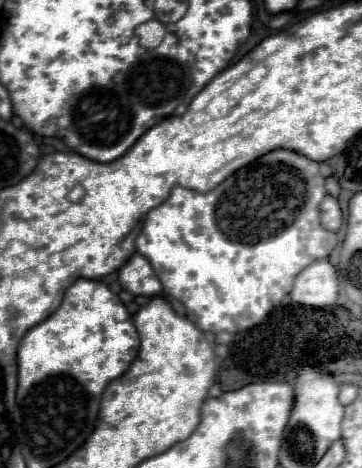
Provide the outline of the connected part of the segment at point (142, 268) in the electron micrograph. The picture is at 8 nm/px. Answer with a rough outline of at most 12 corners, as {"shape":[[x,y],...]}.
{"shape":[[141,254],[119,270],[121,286],[135,296],[163,292]]}

